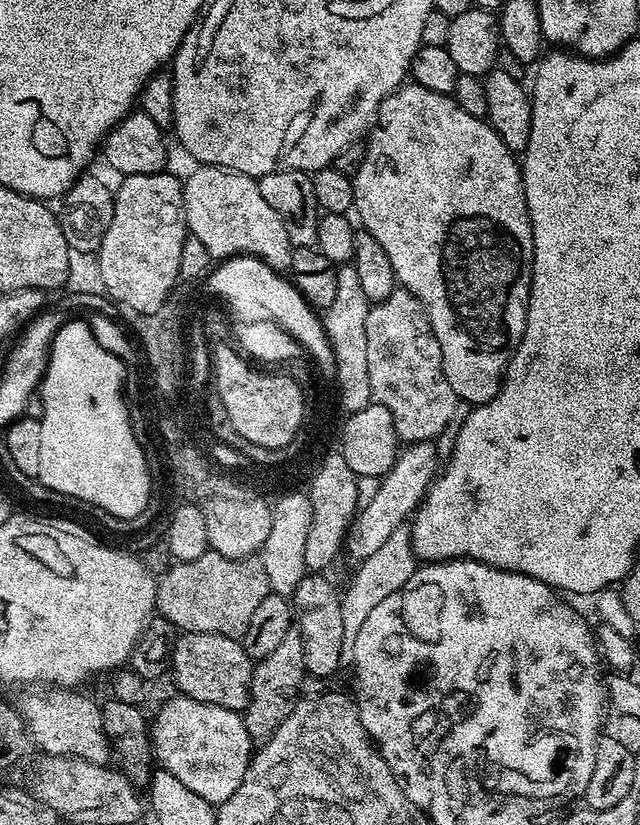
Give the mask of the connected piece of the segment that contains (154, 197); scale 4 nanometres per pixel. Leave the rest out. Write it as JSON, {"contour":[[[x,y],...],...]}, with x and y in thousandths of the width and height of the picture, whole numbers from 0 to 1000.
{"contour":[[[266,208],[195,213],[186,219],[188,224],[180,224],[178,264],[172,264],[172,279],[166,279],[166,288],[159,288],[153,312],[167,358],[175,358],[194,373],[250,368],[266,343],[266,332],[273,332],[284,310],[284,293],[297,285],[288,269],[288,225],[283,215],[267,213]]]}

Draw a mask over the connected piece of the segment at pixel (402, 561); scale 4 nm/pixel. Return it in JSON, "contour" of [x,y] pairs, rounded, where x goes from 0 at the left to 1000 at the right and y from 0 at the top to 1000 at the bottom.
{"contour":[[[636,639],[622,640],[606,651],[605,656],[586,668],[578,676],[564,680],[542,715],[536,716],[534,726],[534,753],[536,773],[534,788],[530,798],[530,811],[544,812],[550,810],[553,798],[553,777],[572,754],[573,745],[580,743],[609,720],[619,719],[622,714],[631,713],[634,705],[653,687],[653,680],[645,672],[642,644]]]}

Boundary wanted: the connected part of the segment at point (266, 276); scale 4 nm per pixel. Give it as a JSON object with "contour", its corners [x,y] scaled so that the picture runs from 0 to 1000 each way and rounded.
{"contour":[[[364,310],[348,318],[339,319],[323,331],[322,347],[344,364],[352,364],[363,372],[370,389],[422,390],[433,393],[447,405],[466,416],[495,429],[500,441],[516,444],[519,421],[506,399],[505,387],[497,382],[495,375],[488,373],[472,361],[472,356],[456,344],[448,333],[430,330],[420,320],[397,310]]]}

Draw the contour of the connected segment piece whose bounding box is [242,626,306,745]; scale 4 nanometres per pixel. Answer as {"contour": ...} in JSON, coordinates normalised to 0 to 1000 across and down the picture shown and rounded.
{"contour":[[[459,759],[425,792],[416,793],[416,798],[398,801],[394,811],[394,825],[388,833],[388,855],[378,859],[378,867],[381,884],[402,903],[414,902],[434,885],[434,880],[441,880],[441,875],[453,867],[470,842],[469,828],[475,822],[478,823],[473,773],[466,761]]]}

